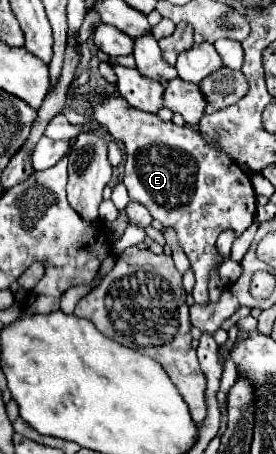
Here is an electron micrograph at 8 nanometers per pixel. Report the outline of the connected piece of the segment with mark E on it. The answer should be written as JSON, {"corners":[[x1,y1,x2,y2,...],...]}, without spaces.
{"corners":[[115,96,103,100,101,104,93,102,93,116,95,120,111,132,113,138,121,140,127,150,125,160,125,176,123,184,129,190,129,198,133,202,143,204,155,220,163,226,173,226,177,230,177,238,181,248,185,250,191,268,195,270,195,288,193,298,195,302,207,302,207,276,215,264,221,264,223,258,217,254,215,240,223,230,235,230,237,236,243,234,253,218,255,218,255,190,251,184,249,174,243,174,241,168,223,152,219,150,213,140,205,140,199,130,193,126,177,126,173,122,161,122,155,114,133,110,123,98]]}

